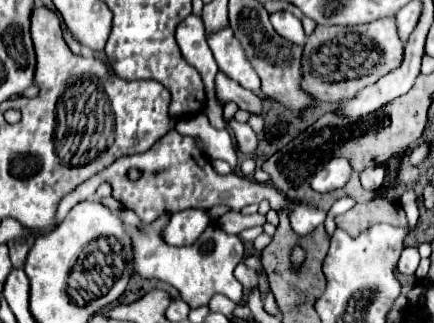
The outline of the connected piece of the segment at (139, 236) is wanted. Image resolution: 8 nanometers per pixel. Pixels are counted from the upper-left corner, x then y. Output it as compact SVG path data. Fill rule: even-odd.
M162 219L146 225L140 231L132 231L134 251L136 251L136 271L142 277L156 277L160 281L170 283L182 295L182 299L192 307L204 307L212 299L212 295L222 293L234 303L242 299L242 285L234 277L236 265L244 259L244 243L236 235L228 235L220 229L212 229L200 235L200 239L190 247L172 247L160 239Z

